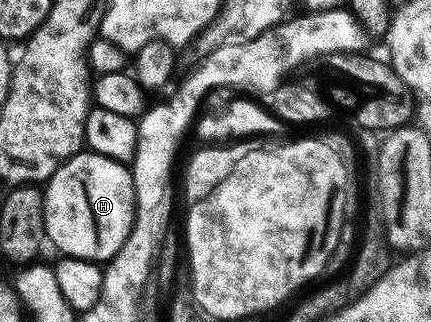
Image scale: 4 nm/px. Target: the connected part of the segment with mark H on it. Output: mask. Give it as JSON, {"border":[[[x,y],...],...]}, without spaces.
{"border":[[[91,151],[78,152],[58,166],[43,194],[44,231],[63,256],[107,263],[126,243],[137,203],[132,169],[125,162]]]}

